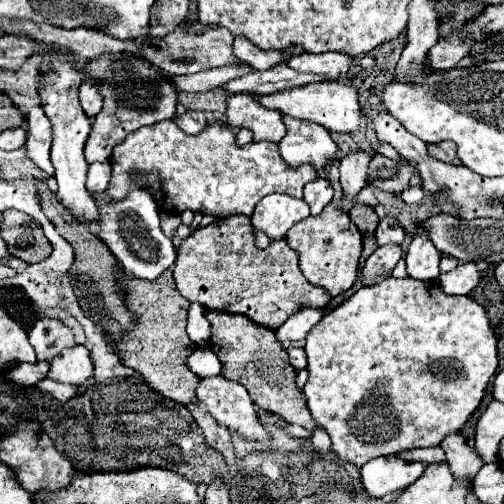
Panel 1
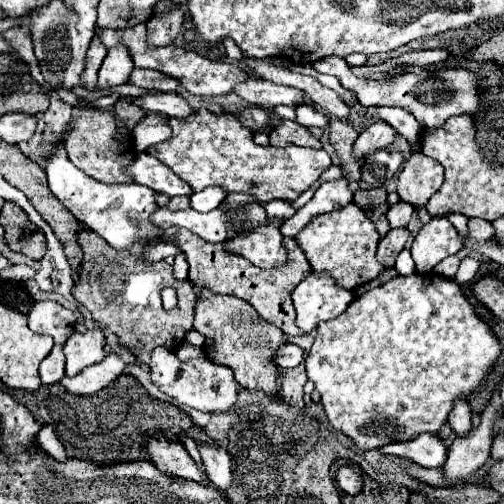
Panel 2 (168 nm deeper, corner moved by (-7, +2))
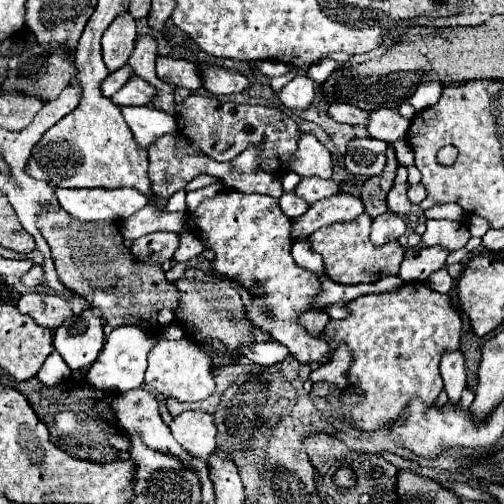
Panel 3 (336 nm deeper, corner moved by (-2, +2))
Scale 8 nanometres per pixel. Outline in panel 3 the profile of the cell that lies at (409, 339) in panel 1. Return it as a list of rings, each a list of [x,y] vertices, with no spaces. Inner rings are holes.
[[[406,283],[398,293],[382,293],[382,295],[364,295],[350,303],[352,315],[348,319],[330,319],[326,325],[326,335],[330,339],[330,347],[336,349],[338,343],[346,341],[354,355],[354,365],[350,369],[350,387],[360,387],[366,395],[366,399],[358,405],[346,405],[338,399],[340,391],[332,387],[332,393],[328,395],[328,401],[336,409],[334,417],[342,417],[352,421],[356,427],[364,431],[376,431],[386,423],[394,423],[402,417],[402,411],[410,403],[410,397],[420,397],[422,401],[428,401],[428,405],[434,405],[440,391],[442,391],[442,377],[440,377],[440,359],[444,351],[458,349],[460,347],[460,333],[462,333],[462,321],[460,315],[452,309],[448,295],[432,291],[424,283]]]

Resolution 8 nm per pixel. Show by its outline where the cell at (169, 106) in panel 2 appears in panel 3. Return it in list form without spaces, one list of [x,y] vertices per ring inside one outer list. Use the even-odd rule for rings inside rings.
[[[132,75],[128,79],[128,83],[112,97],[112,101],[116,105],[148,105],[154,97],[154,87],[150,87],[146,81],[142,81],[140,77]]]

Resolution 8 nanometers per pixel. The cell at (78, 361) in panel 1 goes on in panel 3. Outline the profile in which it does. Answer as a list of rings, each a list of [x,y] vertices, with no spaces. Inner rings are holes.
[[[84,311],[68,319],[54,331],[54,349],[74,371],[90,367],[96,361],[102,345],[104,325],[92,311]]]

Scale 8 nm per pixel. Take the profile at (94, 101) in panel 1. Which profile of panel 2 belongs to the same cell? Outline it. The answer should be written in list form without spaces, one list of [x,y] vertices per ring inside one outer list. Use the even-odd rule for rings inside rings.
[[[109,49],[101,69],[99,69],[99,79],[97,79],[97,93],[103,91],[113,91],[119,85],[125,85],[129,81],[131,71],[135,69],[127,49]]]

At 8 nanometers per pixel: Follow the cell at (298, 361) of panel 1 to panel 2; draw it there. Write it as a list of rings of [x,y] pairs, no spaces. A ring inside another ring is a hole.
[[[287,343],[287,345],[277,353],[275,363],[277,363],[281,369],[293,369],[293,367],[297,367],[299,363],[303,363],[303,359],[305,359],[305,351],[303,351],[301,347],[297,347],[297,345]]]

